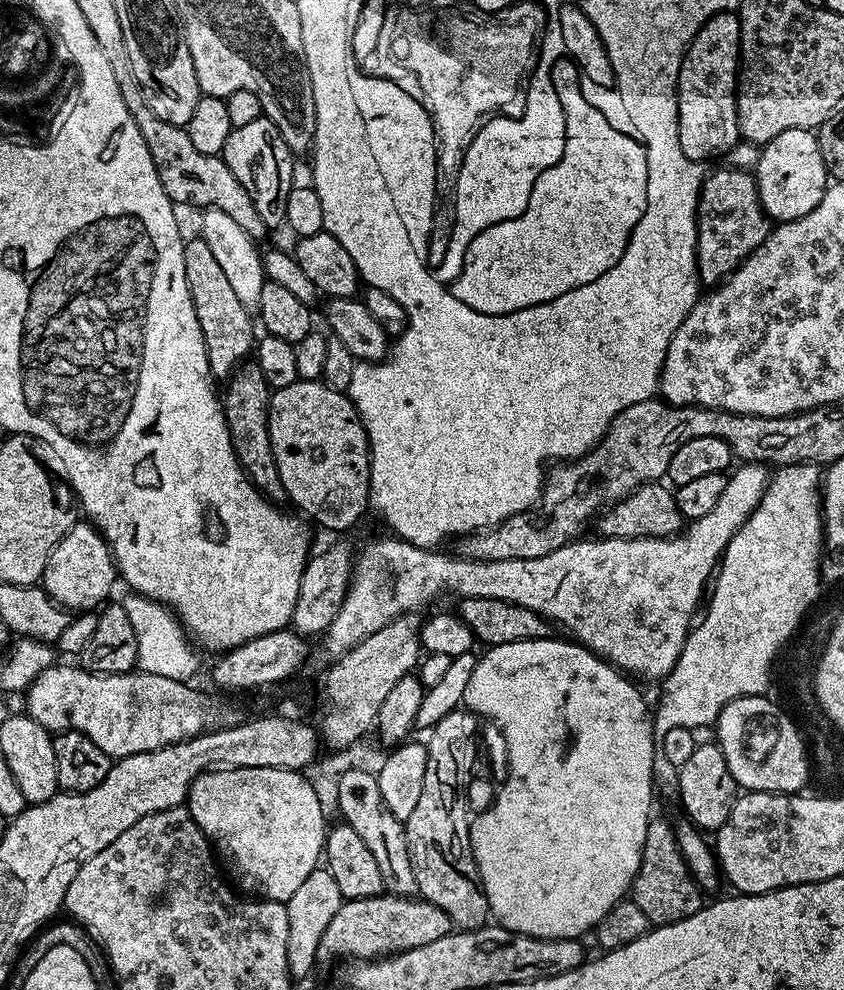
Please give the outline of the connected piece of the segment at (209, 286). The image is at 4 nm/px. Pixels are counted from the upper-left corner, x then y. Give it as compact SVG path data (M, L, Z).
M199 238L185 239L186 286L190 286L190 298L194 302L194 314L198 314L198 326L202 326L202 338L206 346L206 358L213 377L231 377L254 352L252 336L253 313L234 295L230 281L214 258L210 246Z

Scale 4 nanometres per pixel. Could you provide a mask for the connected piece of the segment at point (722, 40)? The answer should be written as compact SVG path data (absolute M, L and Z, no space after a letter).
M735 11L720 12L700 29L688 43L684 52L684 61L680 64L680 73L676 83L676 101L678 102L678 142L682 142L682 154L686 158L709 162L715 156L724 156L736 143L741 143L740 127L736 121L736 82L740 71L740 18Z

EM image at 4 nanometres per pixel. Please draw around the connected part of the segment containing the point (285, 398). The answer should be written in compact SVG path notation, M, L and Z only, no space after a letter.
M323 379L319 380L295 380L290 386L282 386L275 389L272 393L271 400L268 401L268 429L270 430L270 446L274 454L274 462L278 466L280 481L284 487L285 497L296 504L301 504L304 508L317 508L320 513L317 514L316 520L324 528L329 528L332 532L344 532L347 528L352 528L360 520L360 515L367 509L370 504L370 493L368 483L370 482L370 462L372 457L368 446L368 431L364 428L364 422L360 418L360 411L352 403L351 396L345 394L339 388L331 388L329 384L324 383Z

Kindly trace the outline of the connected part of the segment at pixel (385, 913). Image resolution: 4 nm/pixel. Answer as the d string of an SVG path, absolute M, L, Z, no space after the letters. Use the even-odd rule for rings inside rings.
M385 894L361 900L345 900L338 914L334 914L330 926L326 926L322 942L318 942L316 958L324 962L345 956L351 962L367 962L426 946L426 942L447 936L453 928L448 915L423 898Z

